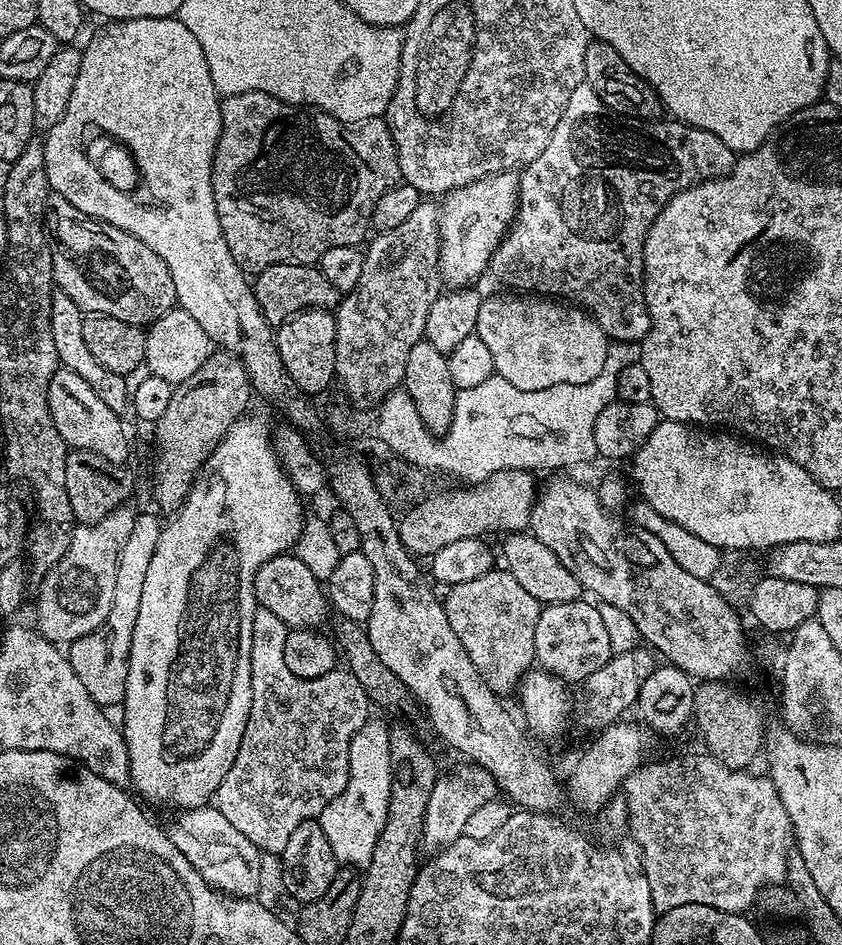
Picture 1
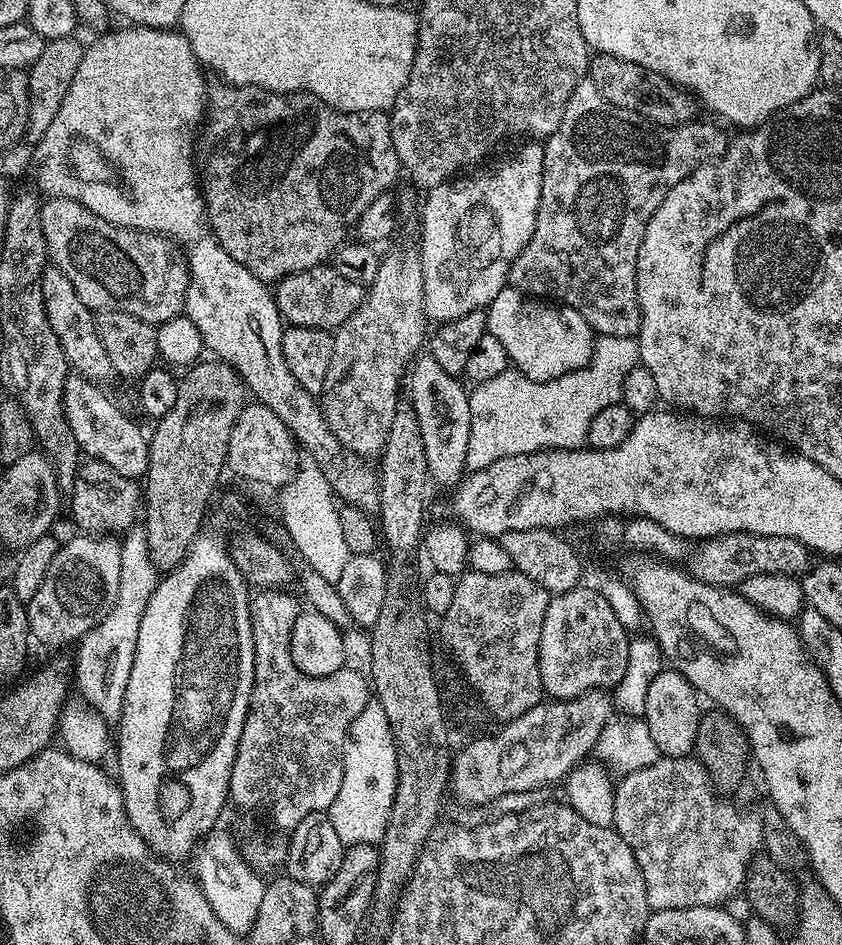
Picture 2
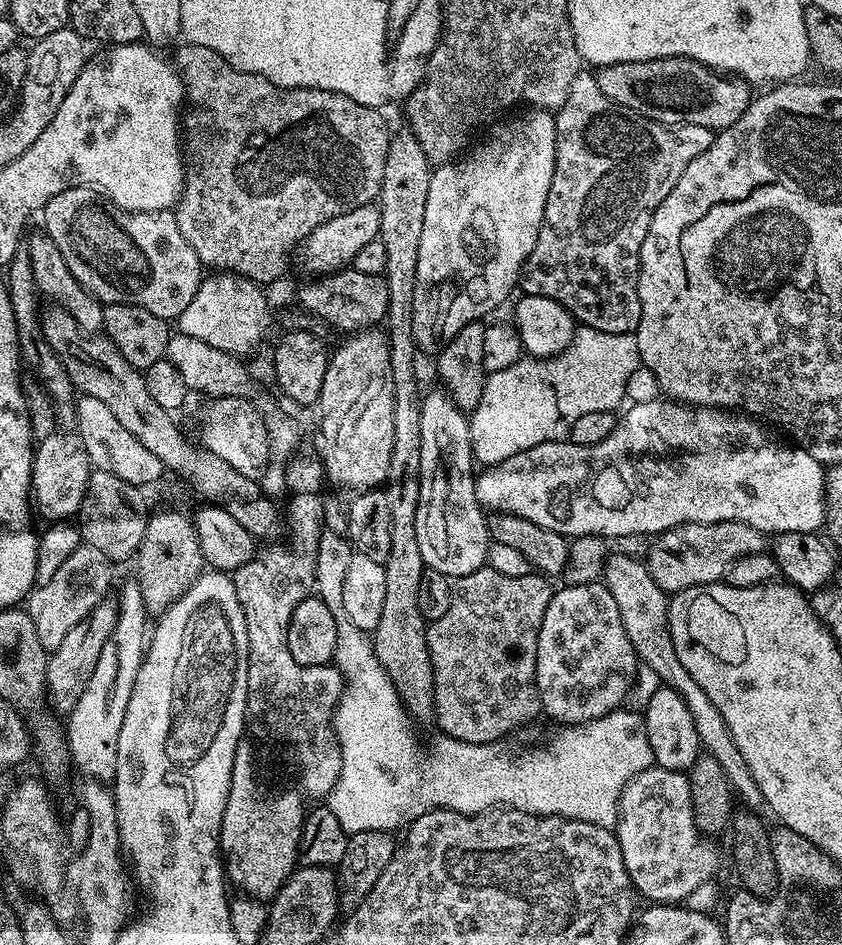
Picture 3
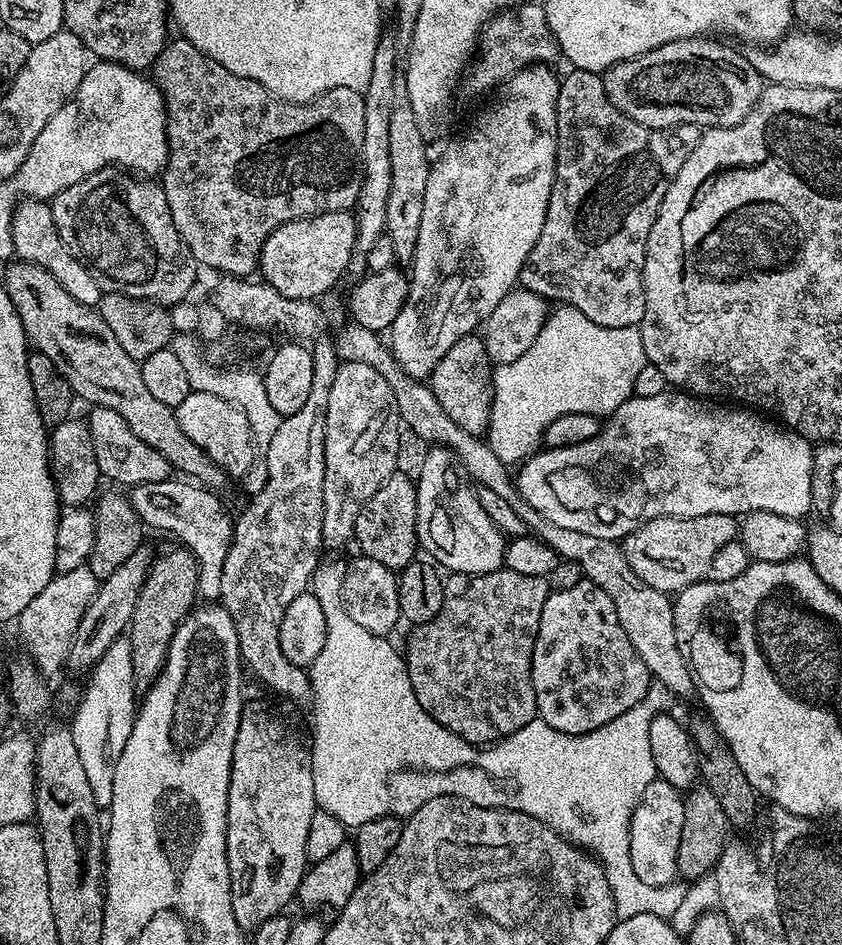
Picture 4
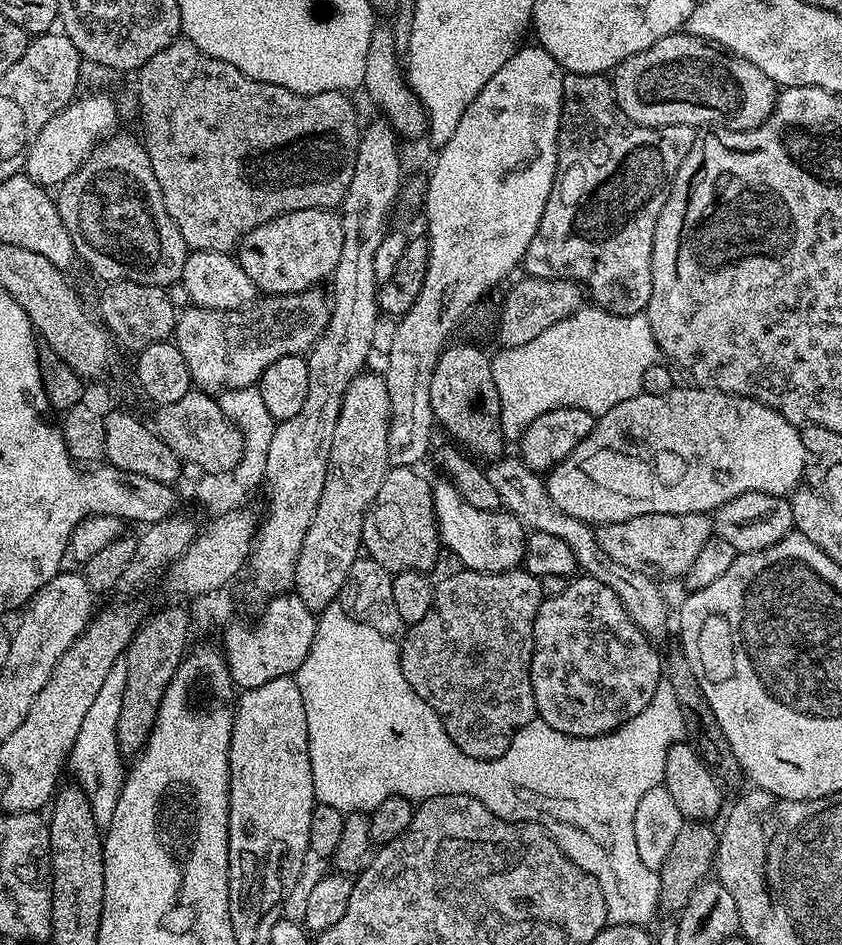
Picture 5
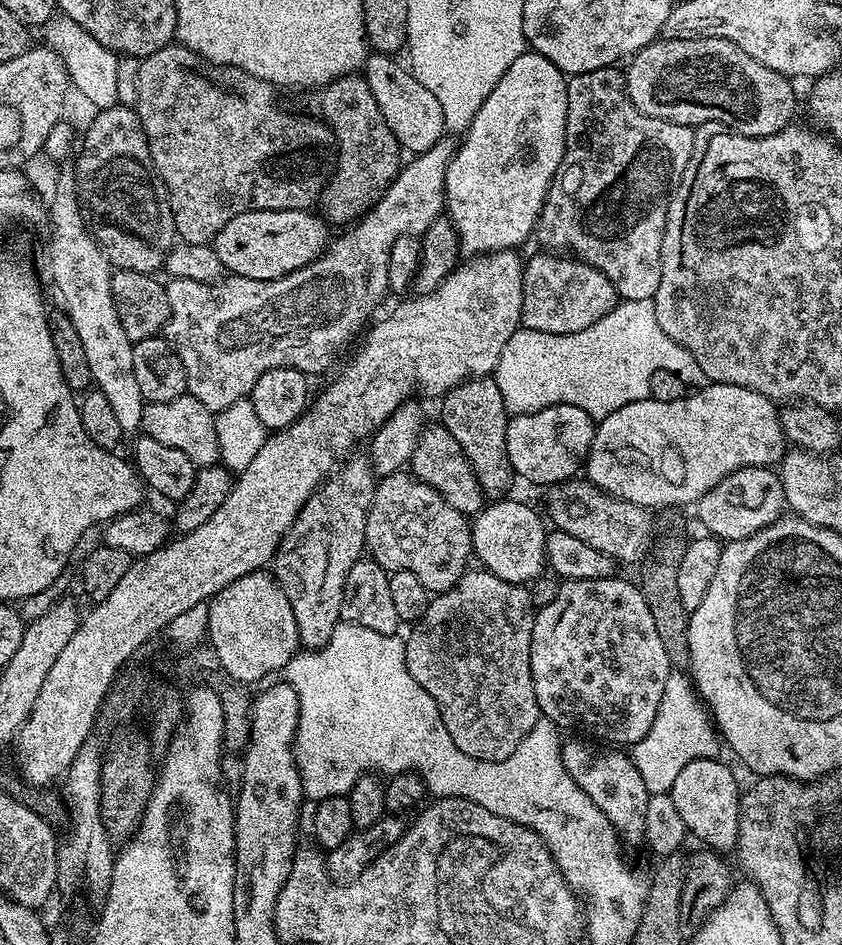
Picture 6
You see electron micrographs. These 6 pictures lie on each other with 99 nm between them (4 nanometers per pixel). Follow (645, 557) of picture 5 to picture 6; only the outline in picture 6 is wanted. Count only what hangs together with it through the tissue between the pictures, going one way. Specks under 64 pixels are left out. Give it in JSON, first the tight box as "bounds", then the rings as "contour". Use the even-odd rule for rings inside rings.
{"bounds":[544,478,654,565],"contour":[[[586,478],[563,480],[561,484],[551,485],[547,492],[548,497],[544,500],[548,507],[547,519],[550,524],[552,519],[551,527],[555,531],[574,534],[574,538],[586,542],[586,546],[594,546],[594,550],[610,554],[610,558],[621,565],[639,565],[651,553],[654,539],[652,540],[649,509],[639,508],[637,504],[625,500],[617,500],[615,496],[596,488]]]}

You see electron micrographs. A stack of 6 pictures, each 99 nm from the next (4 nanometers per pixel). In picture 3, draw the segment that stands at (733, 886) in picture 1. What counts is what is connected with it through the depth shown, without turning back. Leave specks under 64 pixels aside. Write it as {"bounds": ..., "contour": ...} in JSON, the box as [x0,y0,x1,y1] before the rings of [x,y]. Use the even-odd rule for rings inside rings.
{"bounds":[614,766,716,904],"contour":[[[655,766],[639,772],[622,790],[620,816],[616,820],[614,831],[622,850],[622,862],[626,862],[626,870],[632,879],[632,887],[643,899],[645,896],[648,902],[676,904],[687,901],[688,896],[694,894],[694,890],[713,879],[716,848],[708,841],[711,839],[702,835],[696,824],[690,782],[685,773]]]}

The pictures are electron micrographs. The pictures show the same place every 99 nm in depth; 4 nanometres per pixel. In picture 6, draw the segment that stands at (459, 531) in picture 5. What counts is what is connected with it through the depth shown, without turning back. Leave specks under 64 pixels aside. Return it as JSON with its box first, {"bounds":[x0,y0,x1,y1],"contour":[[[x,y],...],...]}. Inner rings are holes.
{"bounds":[472,498,546,585],"contour":[[[513,498],[489,503],[472,521],[472,550],[483,567],[506,582],[527,585],[540,571],[545,571],[546,524],[528,504]]]}

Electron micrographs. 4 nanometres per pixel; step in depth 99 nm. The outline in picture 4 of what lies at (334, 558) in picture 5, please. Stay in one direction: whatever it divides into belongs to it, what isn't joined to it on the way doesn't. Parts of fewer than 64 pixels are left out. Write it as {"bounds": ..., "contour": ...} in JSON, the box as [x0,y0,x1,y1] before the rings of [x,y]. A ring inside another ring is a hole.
{"bounds":[322,362,402,549],"contour":[[[362,362],[341,363],[336,371],[334,386],[330,386],[330,402],[326,406],[326,438],[324,439],[324,485],[322,486],[322,544],[325,549],[340,548],[356,534],[358,514],[362,506],[397,471],[396,459],[400,456],[402,421],[394,402],[394,394],[386,378],[372,366]]]}

